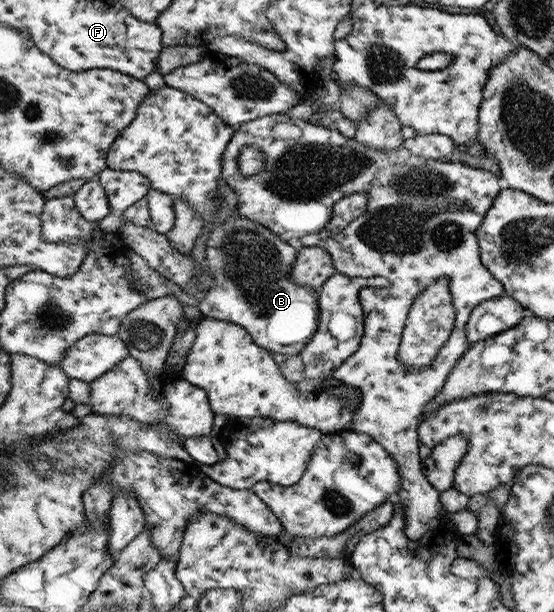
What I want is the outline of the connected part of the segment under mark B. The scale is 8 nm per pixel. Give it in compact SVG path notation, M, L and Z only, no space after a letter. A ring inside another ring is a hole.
M234 216L210 232L206 247L207 272L214 286L207 290L204 298L199 299L197 307L202 318L241 325L259 346L272 354L283 353L288 357L300 354L320 328L321 307L318 306L318 289L298 286L292 280L292 269L299 252L295 244L284 242L277 233L247 217Z

